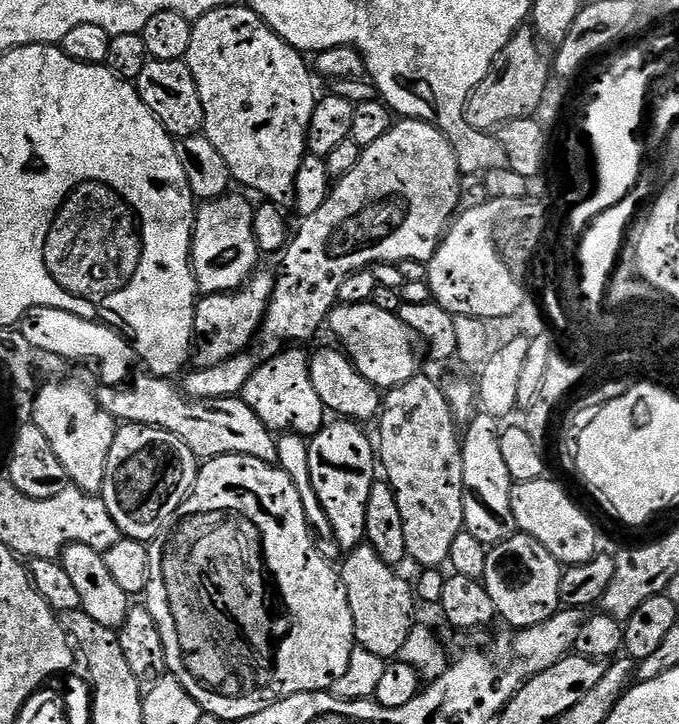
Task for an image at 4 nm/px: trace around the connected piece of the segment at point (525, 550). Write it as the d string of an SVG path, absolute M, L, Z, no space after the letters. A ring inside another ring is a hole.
M517 531L515 536L506 538L506 542L488 548L483 582L494 602L497 617L519 630L538 626L561 611L558 594L561 575L562 566L554 554L550 554L550 550L538 542L538 538L530 538L524 532Z

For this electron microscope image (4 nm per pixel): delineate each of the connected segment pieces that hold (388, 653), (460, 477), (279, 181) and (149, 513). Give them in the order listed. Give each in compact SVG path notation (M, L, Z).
M366 542L359 548L347 553L343 557L342 565L339 569L340 578L346 586L346 598L350 602L350 614L354 614L354 630L356 631L356 643L359 647L370 650L370 654L378 654L385 662L399 657L402 646L406 646L406 638L410 638L410 630L414 623L412 611L418 605L417 597L414 595L414 588L399 576L397 569L393 565L382 562L378 558L376 551Z
M418 374L414 378L410 378L410 382L406 382L402 386L391 389L383 397L382 411L378 417L378 425L380 424L380 440L378 436L378 464L382 469L383 479L388 481L388 485L394 490L394 498L398 498L398 510L402 513L402 527L406 530L406 550L408 551L408 560L411 563L420 564L421 569L440 568L448 564L448 555L450 554L450 546L454 542L454 538L458 538L458 534L464 531L464 471L462 470L462 436L456 428L458 421L455 414L451 410L451 404L447 400L445 385L436 381L432 376L424 376Z
M236 2L229 3L227 8L210 10L202 18L194 21L192 26L190 50L186 57L186 63L190 74L194 74L194 82L198 86L198 94L202 98L202 110L204 111L203 135L207 136L210 142L214 142L218 154L222 154L222 159L226 161L226 166L237 185L241 184L242 187L249 188L249 190L244 189L249 193L261 192L264 195L261 197L265 201L281 206L288 206L293 203L296 194L296 175L299 174L302 162L308 152L308 127L310 126L310 118L314 118L314 106L318 99L315 84L317 81L314 79L313 69L310 67L309 61L307 64L304 60L307 59L302 53L296 48L291 48L253 8L247 6L239 8Z
M121 423L114 446L110 446L110 458L106 458L102 493L106 510L127 539L151 542L192 492L197 471L197 458L182 438L164 428Z

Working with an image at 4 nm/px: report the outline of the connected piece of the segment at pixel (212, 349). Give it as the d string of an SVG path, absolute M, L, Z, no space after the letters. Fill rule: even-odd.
M260 270L242 290L201 295L196 301L194 314L191 363L198 368L212 368L247 349L244 347L251 342L252 335L261 331L275 285L276 276Z

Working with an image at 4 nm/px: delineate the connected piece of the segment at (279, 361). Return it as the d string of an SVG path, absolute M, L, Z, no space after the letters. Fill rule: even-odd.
M300 346L289 348L292 348L289 352L280 352L273 360L265 364L263 361L257 367L256 373L246 382L242 398L273 433L311 438L324 427L326 409L322 398L318 398L318 390L314 390L309 353L304 353Z

